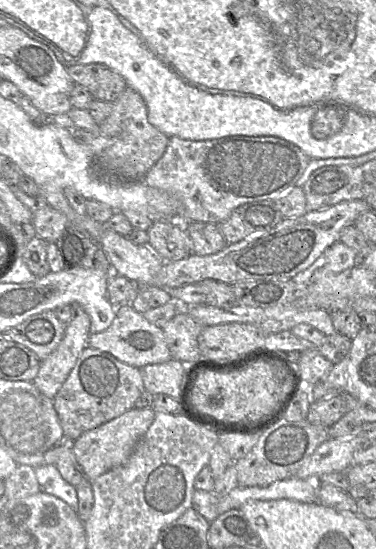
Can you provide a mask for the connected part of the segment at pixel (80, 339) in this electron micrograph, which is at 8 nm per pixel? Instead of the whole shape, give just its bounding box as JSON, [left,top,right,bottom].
[33,303,91,399]

